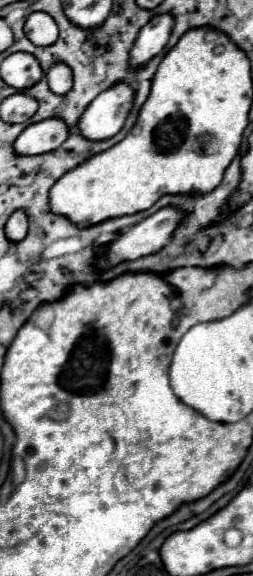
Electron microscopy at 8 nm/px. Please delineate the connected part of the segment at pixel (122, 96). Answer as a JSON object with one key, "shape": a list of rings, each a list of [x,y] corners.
{"shape":[[[113,85],[101,93],[77,121],[79,133],[87,141],[105,141],[113,137],[125,123],[125,117],[131,109],[133,89],[129,85]]]}

